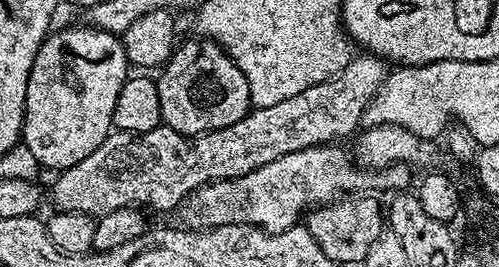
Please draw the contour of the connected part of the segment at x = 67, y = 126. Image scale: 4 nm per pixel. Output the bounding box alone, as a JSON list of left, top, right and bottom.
[22,26,130,170]

